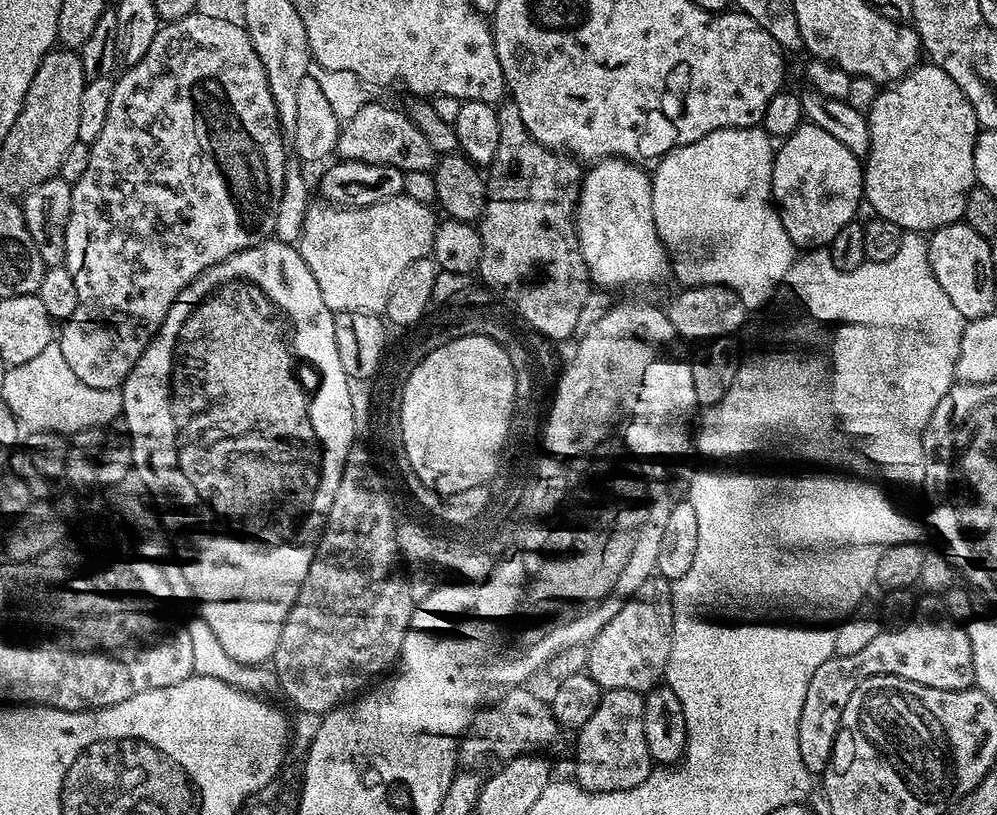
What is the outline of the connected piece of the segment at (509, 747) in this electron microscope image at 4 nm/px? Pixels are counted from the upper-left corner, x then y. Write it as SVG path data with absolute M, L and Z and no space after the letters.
M517 686L507 689L496 705L485 707L474 721L474 733L459 741L458 756L465 765L480 766L483 760L493 756L496 762L512 760L516 756L536 754L548 750L552 743L562 735L560 723L554 718L551 703L531 692L531 687Z

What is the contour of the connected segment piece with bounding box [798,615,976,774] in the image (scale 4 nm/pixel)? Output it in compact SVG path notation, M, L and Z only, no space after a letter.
M920 616L908 621L901 628L882 630L878 638L872 639L862 650L845 656L832 656L818 670L814 670L814 678L810 678L810 686L806 686L806 702L802 702L802 718L798 718L798 751L802 753L802 763L806 770L813 774L823 774L832 757L834 742L841 735L840 719L842 710L846 710L846 702L850 702L850 694L866 678L871 676L897 676L906 682L918 682L922 686L930 686L934 690L966 690L976 683L974 678L974 654L970 650L970 638L967 627L955 624L948 616Z

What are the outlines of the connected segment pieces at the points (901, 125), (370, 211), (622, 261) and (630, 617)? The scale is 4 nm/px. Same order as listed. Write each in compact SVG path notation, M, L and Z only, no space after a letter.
M921 62L903 78L877 91L866 113L869 124L869 150L864 165L864 200L875 215L905 232L931 234L942 226L964 219L968 194L977 187L974 174L974 142L980 124L974 106L958 90L958 82L936 64Z
M403 194L365 208L337 208L335 204L319 203L313 203L308 209L298 247L300 257L304 259L306 266L310 266L310 274L314 274L314 282L318 282L318 290L322 290L326 306L333 314L383 314L386 302L390 302L390 290L394 290L394 282L398 282L398 277L406 270L406 266L410 266L410 262L418 262L418 258L431 256L438 216L432 213L433 209L429 205L414 202L414 198Z
M618 156L601 158L583 173L580 198L576 206L576 233L582 258L588 267L588 279L597 289L615 290L627 284L652 284L669 271L668 249L656 237L652 209L652 178L641 165Z
M653 574L632 599L613 611L608 624L588 644L587 673L598 682L601 690L610 688L634 688L647 694L661 683L670 658L672 645L672 581Z

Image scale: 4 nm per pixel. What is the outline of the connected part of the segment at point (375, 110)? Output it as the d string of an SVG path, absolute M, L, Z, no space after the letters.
M369 102L349 120L343 121L335 155L341 160L357 160L371 164L398 166L402 171L422 170L432 172L436 167L438 153L426 142L426 134L414 126L407 111L387 108L384 104Z

